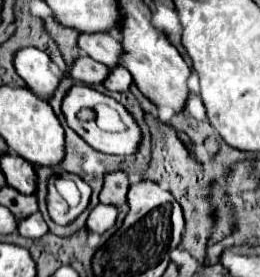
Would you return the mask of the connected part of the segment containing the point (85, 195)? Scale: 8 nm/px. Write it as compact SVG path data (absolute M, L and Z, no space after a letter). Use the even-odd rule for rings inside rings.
M73 177L73 179L75 179L75 183L77 183L79 191L81 191L81 201L79 201L79 205L75 205L75 207L67 205L67 201L63 201L61 195L57 193L55 185L49 183L47 207L49 207L49 215L51 215L51 219L53 219L57 225L69 225L69 223L73 223L73 221L87 209L87 205L89 205L89 199L91 199L91 187L89 187L83 179L79 179L79 177Z

